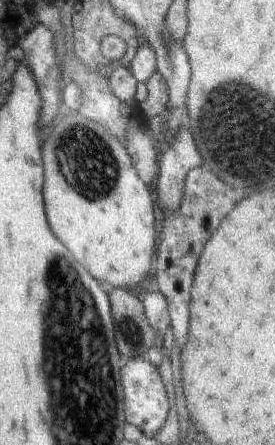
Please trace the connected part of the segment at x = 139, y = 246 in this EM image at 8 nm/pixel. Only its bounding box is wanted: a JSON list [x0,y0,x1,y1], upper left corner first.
[42,111,159,292]

